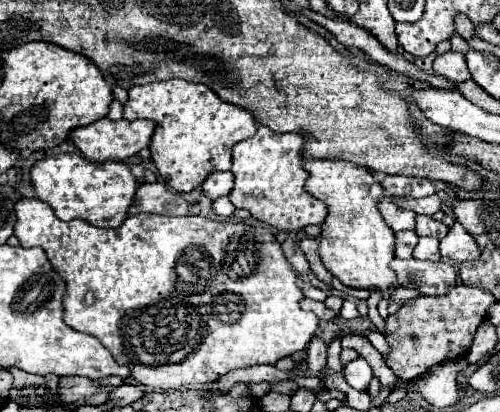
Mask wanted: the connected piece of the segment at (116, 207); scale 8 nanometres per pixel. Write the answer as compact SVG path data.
M62 153L38 161L30 169L30 181L36 191L36 199L46 201L60 221L84 219L104 229L114 229L126 221L128 207L136 193L136 179L126 163L92 163L78 153Z

